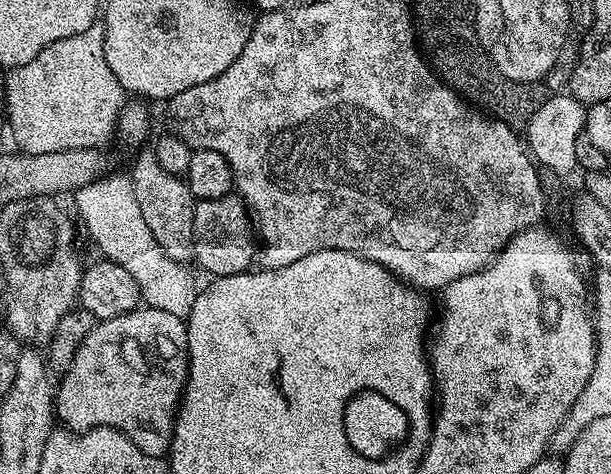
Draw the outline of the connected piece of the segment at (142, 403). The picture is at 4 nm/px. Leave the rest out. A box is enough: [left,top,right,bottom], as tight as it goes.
[54,305,188,457]

